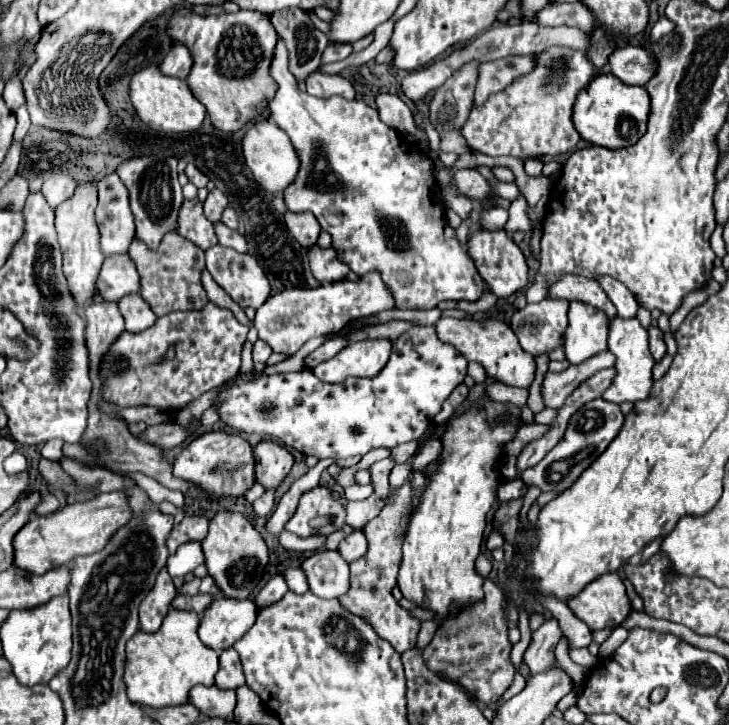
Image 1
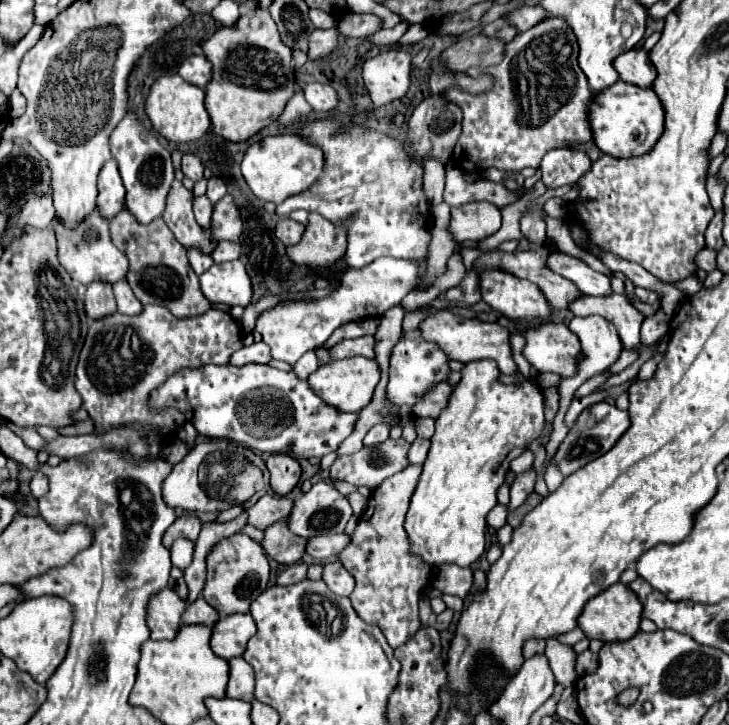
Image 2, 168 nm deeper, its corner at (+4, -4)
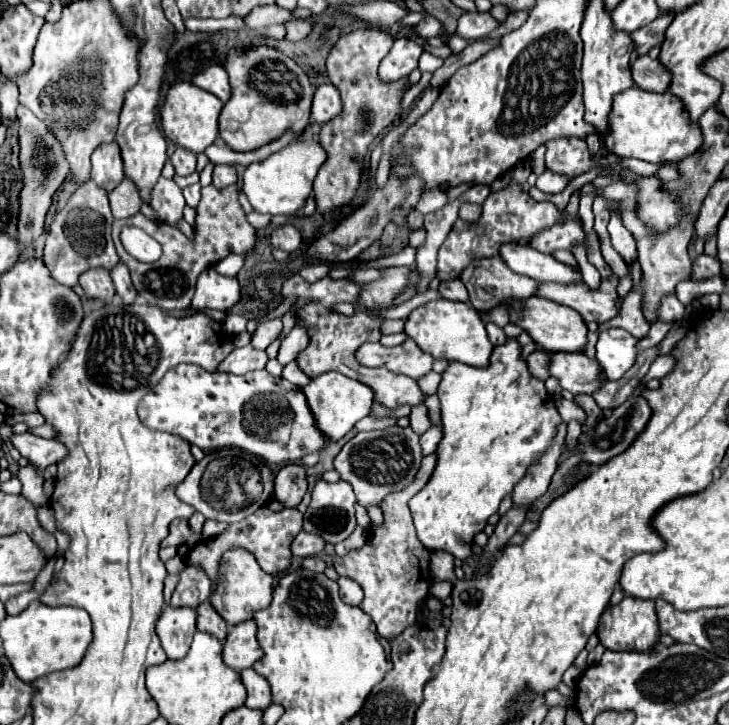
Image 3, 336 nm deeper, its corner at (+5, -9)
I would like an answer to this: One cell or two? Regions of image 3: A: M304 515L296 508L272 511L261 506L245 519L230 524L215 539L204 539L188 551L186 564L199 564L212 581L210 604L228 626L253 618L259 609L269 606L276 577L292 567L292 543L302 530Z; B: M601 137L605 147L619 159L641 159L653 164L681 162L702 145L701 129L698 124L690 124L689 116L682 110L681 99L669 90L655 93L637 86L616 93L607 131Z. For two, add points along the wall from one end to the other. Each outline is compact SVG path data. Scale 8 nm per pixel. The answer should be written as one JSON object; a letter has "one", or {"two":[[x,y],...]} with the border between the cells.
{"A":{"two":[[275,575],[265,572],[246,548],[238,546],[229,548],[220,557],[214,586]]},"B":"one"}

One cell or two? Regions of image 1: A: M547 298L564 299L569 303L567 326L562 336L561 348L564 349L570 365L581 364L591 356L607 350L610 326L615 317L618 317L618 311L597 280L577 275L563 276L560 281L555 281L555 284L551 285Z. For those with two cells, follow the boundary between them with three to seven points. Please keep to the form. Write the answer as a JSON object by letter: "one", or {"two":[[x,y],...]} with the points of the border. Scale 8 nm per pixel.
{"A":{"two":[[569,303],[576,299],[595,305],[603,311],[609,326]]}}

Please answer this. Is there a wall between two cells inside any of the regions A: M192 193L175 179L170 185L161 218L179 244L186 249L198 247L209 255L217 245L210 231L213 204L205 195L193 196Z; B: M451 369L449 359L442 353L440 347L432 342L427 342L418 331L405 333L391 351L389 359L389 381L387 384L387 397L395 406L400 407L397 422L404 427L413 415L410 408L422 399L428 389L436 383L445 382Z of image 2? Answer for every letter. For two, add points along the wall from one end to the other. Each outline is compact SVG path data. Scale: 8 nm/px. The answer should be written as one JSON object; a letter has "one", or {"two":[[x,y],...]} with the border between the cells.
{"A":{"two":[[194,196],[191,205],[194,219],[204,229],[209,231]]},"B":"one"}

